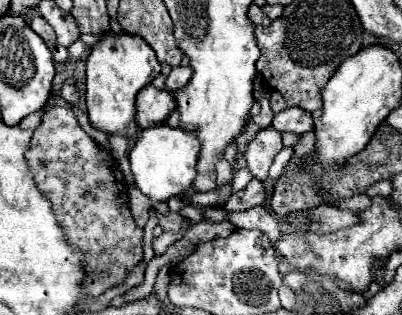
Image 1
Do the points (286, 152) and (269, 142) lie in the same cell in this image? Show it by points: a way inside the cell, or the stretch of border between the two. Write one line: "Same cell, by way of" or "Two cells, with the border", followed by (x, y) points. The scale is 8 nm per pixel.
Two cells, with the border (269, 176), (269, 169), (272, 166), (274, 158), (283, 149), (283, 146)

